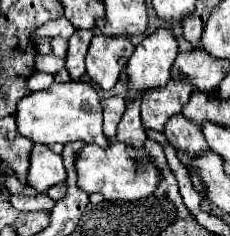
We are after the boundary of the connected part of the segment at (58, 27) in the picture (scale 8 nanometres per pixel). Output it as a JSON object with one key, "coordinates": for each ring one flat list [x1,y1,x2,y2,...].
{"coordinates":[[59,17,59,19,49,21,47,25,43,25,43,27,41,27,41,33,35,33,35,39,41,39,41,37,55,37,55,35,61,35,61,37,69,39,73,31,75,31,75,27,73,27,65,17]]}

